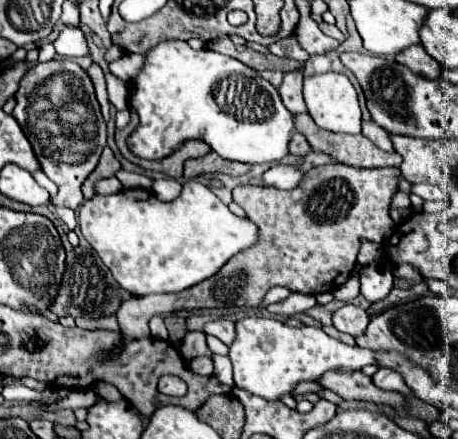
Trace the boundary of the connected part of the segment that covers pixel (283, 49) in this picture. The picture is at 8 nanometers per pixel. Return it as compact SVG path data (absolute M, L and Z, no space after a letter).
M294 36L284 38L284 40L276 40L274 44L268 46L268 50L270 50L272 54L276 54L276 56L294 58L294 60L298 60L298 62L306 62L306 60L310 58L308 52L304 52L304 50L298 46L298 42L296 42Z

